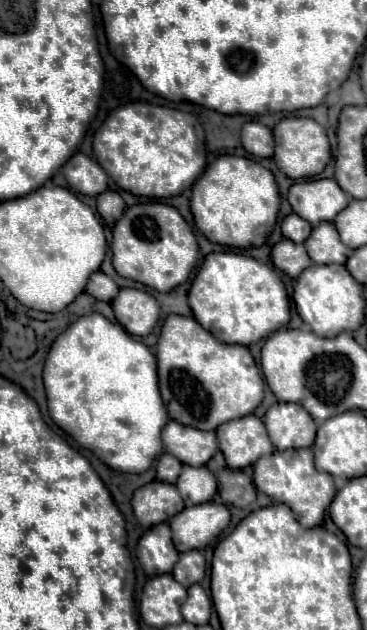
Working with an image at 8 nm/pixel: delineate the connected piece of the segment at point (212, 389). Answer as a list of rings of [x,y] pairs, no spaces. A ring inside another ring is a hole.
[[[166,317],[156,345],[156,357],[160,395],[172,411],[168,415],[178,423],[214,431],[220,423],[252,415],[264,399],[262,375],[248,347],[220,343],[212,333],[204,331],[194,317]]]

